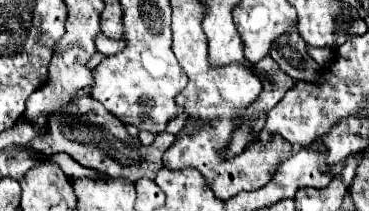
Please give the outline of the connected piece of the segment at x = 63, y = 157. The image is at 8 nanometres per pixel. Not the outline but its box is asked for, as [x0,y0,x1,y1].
[38,153,100,179]

